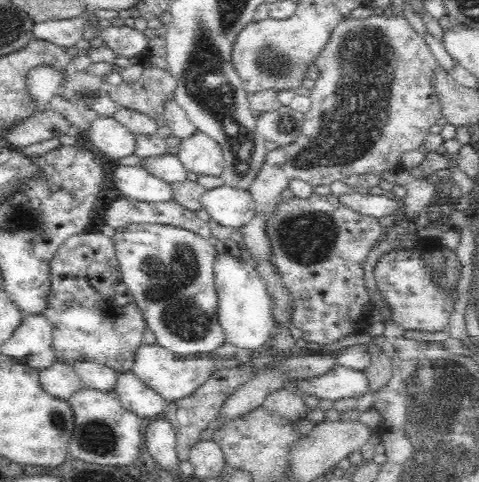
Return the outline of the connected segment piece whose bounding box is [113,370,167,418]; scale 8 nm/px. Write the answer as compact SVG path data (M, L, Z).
M132 370L119 373L113 391L118 395L123 407L131 410L140 418L160 416L167 402L136 377Z

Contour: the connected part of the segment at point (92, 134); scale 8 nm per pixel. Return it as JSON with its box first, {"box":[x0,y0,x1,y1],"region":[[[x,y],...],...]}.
{"box":[89,117,135,160],"region":[[[96,117],[89,126],[89,139],[106,158],[119,160],[134,152],[135,134],[112,117]]]}

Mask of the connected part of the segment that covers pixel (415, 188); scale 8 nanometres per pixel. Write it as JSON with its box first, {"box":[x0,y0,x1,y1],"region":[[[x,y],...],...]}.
{"box":[379,169,436,222],"region":[[[388,169],[379,174],[382,180],[400,184],[407,191],[401,219],[418,222],[435,204],[436,186],[433,179],[416,179],[406,169]]]}

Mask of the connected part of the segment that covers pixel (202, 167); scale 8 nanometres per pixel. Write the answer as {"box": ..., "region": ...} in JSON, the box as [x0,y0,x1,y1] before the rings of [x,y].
{"box":[177,129,224,177],"region":[[[198,129],[191,137],[181,140],[177,157],[187,171],[194,172],[198,177],[221,176],[224,168],[222,147]]]}

